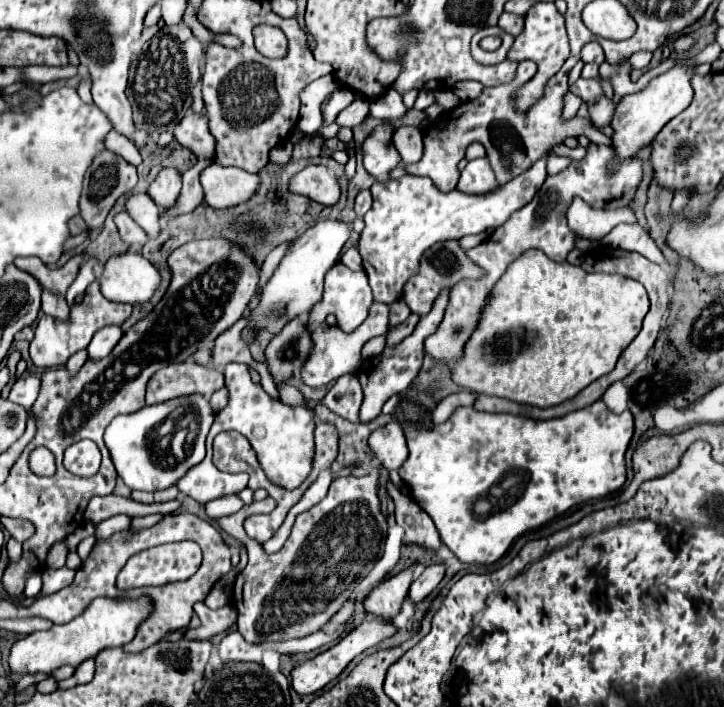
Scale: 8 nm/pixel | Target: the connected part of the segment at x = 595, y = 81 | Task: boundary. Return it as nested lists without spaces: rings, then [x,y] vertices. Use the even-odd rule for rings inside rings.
[[[578,78],[578,82],[576,82],[574,86],[570,86],[570,90],[572,90],[576,96],[580,96],[584,102],[596,104],[598,98],[604,96],[602,82],[604,82],[604,78],[590,78],[590,80]]]

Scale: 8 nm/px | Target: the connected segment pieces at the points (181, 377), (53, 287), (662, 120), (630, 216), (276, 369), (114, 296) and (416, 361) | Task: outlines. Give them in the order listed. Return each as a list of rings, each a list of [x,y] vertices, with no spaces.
[[[192,358],[184,362],[170,364],[158,370],[146,388],[146,404],[160,404],[180,396],[212,396],[216,390],[224,388],[224,376],[216,370],[210,370]]]
[[[74,256],[72,260],[68,260],[62,268],[56,268],[56,270],[50,270],[46,268],[40,258],[22,258],[22,260],[16,260],[16,266],[28,274],[32,274],[38,284],[42,286],[42,290],[50,290],[52,294],[58,294],[58,296],[66,296],[70,284],[74,282],[76,274],[78,274],[78,264],[80,264],[82,256]]]
[[[678,58],[676,64],[668,72],[652,78],[646,88],[642,88],[636,94],[624,96],[620,100],[620,104],[616,106],[614,120],[610,124],[614,128],[612,148],[616,150],[618,158],[624,160],[628,156],[636,156],[640,152],[640,148],[648,146],[654,140],[654,136],[666,126],[666,122],[670,122],[684,108],[688,108],[688,104],[692,102],[690,78],[694,74],[694,68],[696,68],[696,64],[690,62],[690,58]]]
[[[576,198],[572,208],[568,208],[568,226],[594,246],[600,246],[602,238],[618,224],[636,224],[634,212],[630,208],[598,212],[588,208],[588,204],[584,204],[580,198]]]
[[[296,316],[294,320],[286,322],[286,326],[272,336],[264,350],[268,372],[272,374],[274,384],[276,386],[286,384],[286,380],[294,376],[298,360],[304,356],[306,362],[312,348],[314,348],[312,330],[308,328],[306,320]]]
[[[126,252],[112,256],[104,264],[104,274],[100,278],[102,294],[112,302],[144,304],[148,302],[160,286],[160,274],[142,254]]]
[[[444,288],[440,292],[440,296],[434,300],[434,306],[432,310],[420,318],[420,322],[416,324],[414,332],[404,338],[396,348],[384,348],[382,354],[374,356],[374,358],[368,358],[362,362],[360,370],[358,370],[358,380],[362,382],[362,390],[364,390],[364,402],[362,402],[362,408],[360,408],[360,420],[366,424],[370,420],[374,420],[378,414],[380,414],[380,408],[382,404],[392,396],[392,394],[398,394],[398,392],[406,392],[408,386],[412,384],[412,380],[416,378],[420,366],[422,366],[422,358],[424,358],[424,340],[436,332],[436,328],[440,326],[440,320],[444,316],[444,310],[446,310],[446,304],[448,304],[448,298],[450,298],[450,288]]]

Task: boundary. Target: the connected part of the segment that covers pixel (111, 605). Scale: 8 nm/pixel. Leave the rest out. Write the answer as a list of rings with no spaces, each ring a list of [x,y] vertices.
[[[142,596],[138,600],[128,600],[128,598],[100,598],[92,600],[92,604],[72,622],[62,624],[62,626],[52,626],[46,632],[34,632],[18,642],[12,644],[10,656],[8,656],[8,668],[10,674],[24,676],[24,674],[50,674],[52,670],[70,664],[78,666],[86,658],[94,658],[96,652],[104,648],[118,648],[132,640],[132,634],[136,632],[140,620],[148,616],[148,608],[152,608],[152,602],[148,596]]]

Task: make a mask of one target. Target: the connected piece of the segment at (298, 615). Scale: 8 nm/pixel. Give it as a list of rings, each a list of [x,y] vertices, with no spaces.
[[[374,466],[370,474],[362,478],[352,476],[340,476],[330,484],[330,490],[324,500],[320,500],[310,510],[296,516],[294,528],[282,550],[276,554],[266,554],[256,540],[248,538],[242,522],[252,514],[270,513],[276,507],[274,498],[264,498],[260,502],[254,502],[250,506],[242,506],[236,514],[224,516],[218,520],[220,528],[226,530],[232,538],[240,540],[248,548],[248,566],[236,576],[234,582],[234,608],[238,612],[236,628],[244,636],[246,642],[284,642],[292,638],[304,638],[308,634],[318,632],[348,600],[348,594],[352,590],[352,584],[366,578],[368,572],[374,568],[374,564],[384,554],[384,540],[386,540],[386,516],[380,510],[380,466]]]

